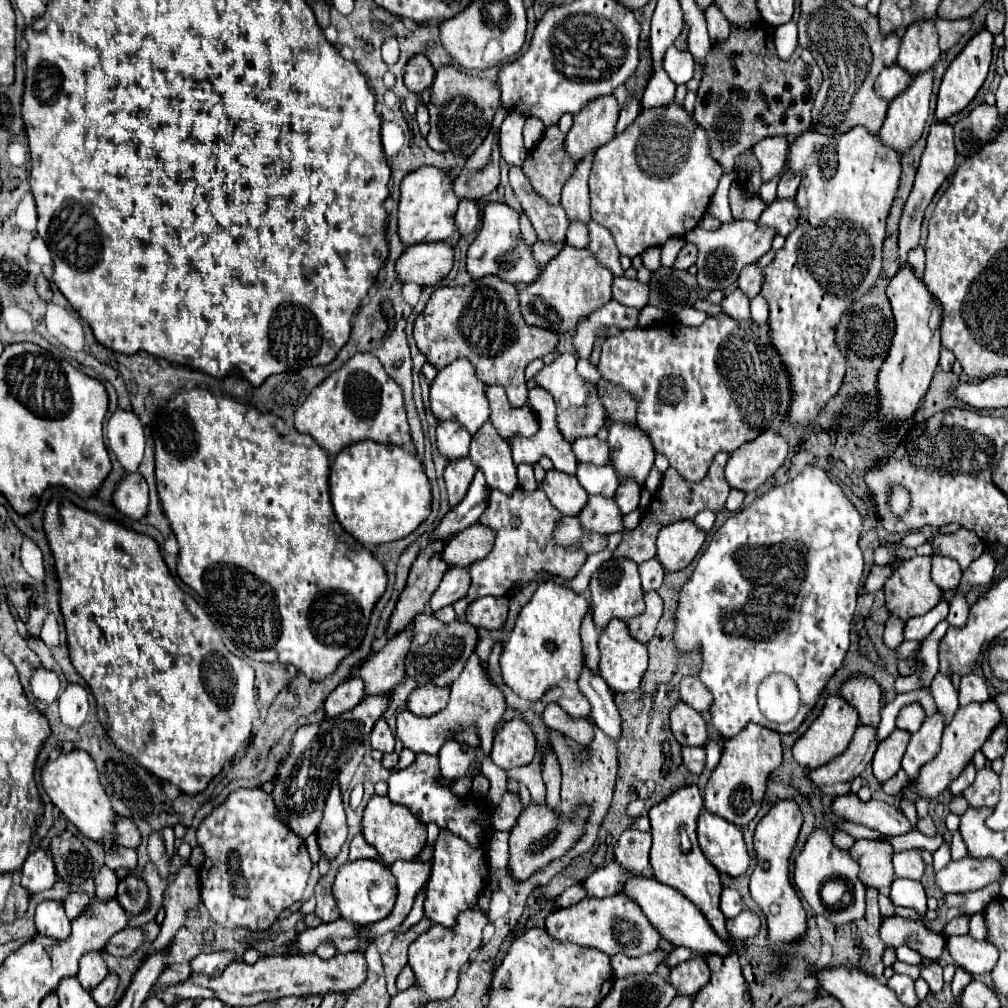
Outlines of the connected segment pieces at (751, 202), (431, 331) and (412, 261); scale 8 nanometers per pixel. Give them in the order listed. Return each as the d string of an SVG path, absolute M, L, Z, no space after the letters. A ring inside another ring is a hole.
M737 183L738 191L733 191L733 195L729 195L729 203L731 203L731 211L735 219L747 219L747 221L757 221L759 215L765 209L765 203L759 197L745 197L743 189Z
M487 275L481 279L473 279L471 283L463 287L439 287L433 297L429 299L423 313L415 319L413 325L413 337L419 347L419 351L425 355L427 363L431 363L435 369L447 367L455 359L469 359L475 365L475 375L479 381L487 385L499 385L505 389L507 399L513 407L521 407L527 401L527 385L525 385L525 367L539 357L545 357L547 353L555 351L557 335L531 327L523 321L519 307L517 307L517 287L503 281L497 275Z
M419 243L405 249L395 263L395 275L401 283L437 285L453 267L453 249L449 243Z

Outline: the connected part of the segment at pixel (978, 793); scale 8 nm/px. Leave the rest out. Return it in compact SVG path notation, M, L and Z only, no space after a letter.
M991 767L977 771L975 781L963 791L971 807L995 807L999 801L999 777Z

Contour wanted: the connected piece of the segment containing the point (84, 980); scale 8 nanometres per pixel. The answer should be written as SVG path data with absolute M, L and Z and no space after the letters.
M89 951L81 957L81 963L79 963L79 983L85 987L85 989L95 989L105 977L107 977L109 969L101 957L101 953L95 953L95 951Z

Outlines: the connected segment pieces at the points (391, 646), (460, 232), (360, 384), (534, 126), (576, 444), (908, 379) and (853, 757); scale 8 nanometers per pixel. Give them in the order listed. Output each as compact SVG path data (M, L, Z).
M407 627L403 633L397 633L395 639L389 639L379 653L359 667L357 675L365 683L365 697L389 695L393 687L403 681L403 653L407 653L409 639L411 629Z
M459 201L459 209L455 213L457 237L467 237L477 229L479 223L479 207L475 201Z
M355 353L347 365L319 383L305 403L297 407L295 429L319 441L329 455L337 455L343 447L361 439L403 449L413 447L403 407L403 391L383 373L383 365L379 365L379 359L373 353Z
M527 117L525 127L523 127L523 139L525 139L525 147L531 149L539 143L539 137L543 137L545 133L545 125L543 121L539 121L537 117Z
M579 437L571 443L571 449L579 463L593 463L593 465L607 463L607 443L599 441L597 437Z
M911 265L899 267L897 275L891 279L887 287L887 295L891 297L897 327L891 353L887 355L887 361L879 371L879 393L883 407L887 409L887 413L891 413L891 417L887 417L887 423L897 425L917 411L923 395L927 393L927 387L939 365L941 331L939 327L929 325L929 317L933 313L933 297Z
M863 725L857 727L857 733L843 757L837 757L835 761L819 767L817 771L809 771L807 779L821 789L821 793L829 797L847 795L851 781L863 773L863 769L871 763L877 749L875 741L875 729L863 729Z

